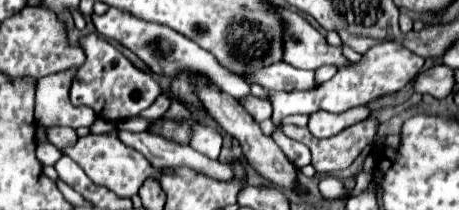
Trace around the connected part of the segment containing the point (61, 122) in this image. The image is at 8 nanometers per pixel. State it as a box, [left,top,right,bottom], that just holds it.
[35,68,95,126]

